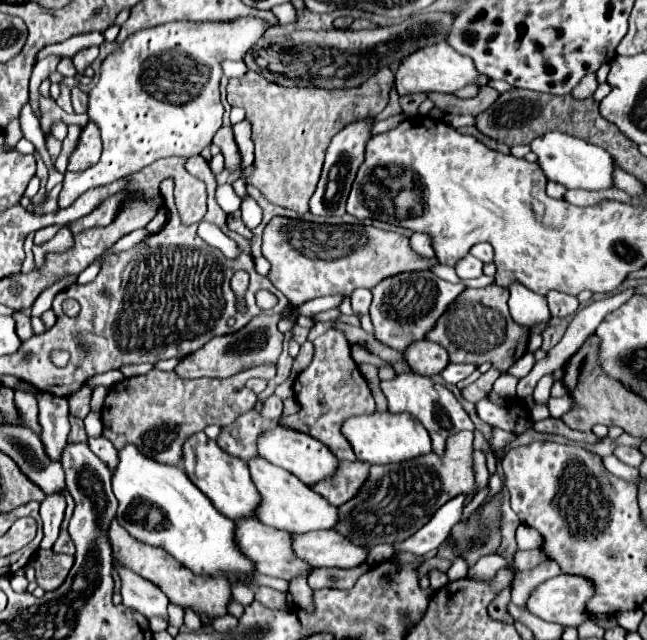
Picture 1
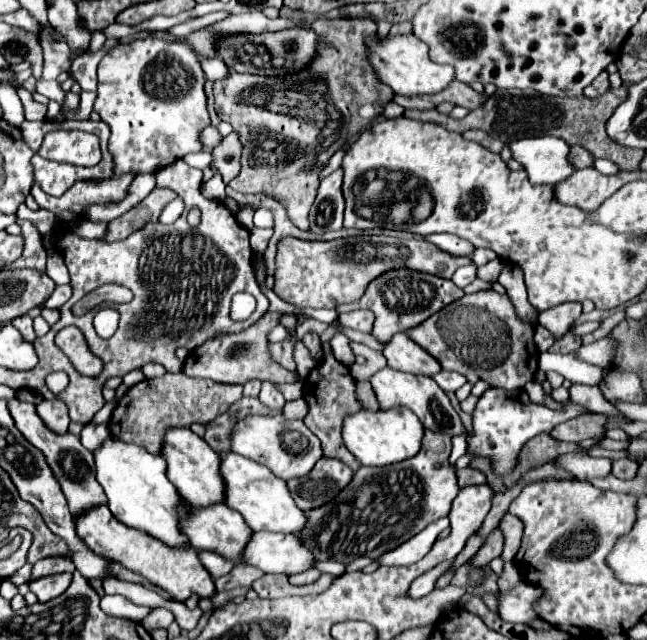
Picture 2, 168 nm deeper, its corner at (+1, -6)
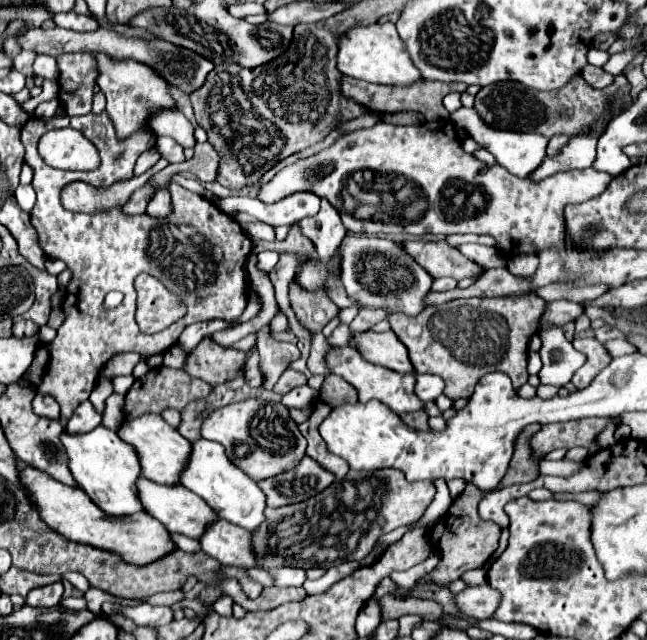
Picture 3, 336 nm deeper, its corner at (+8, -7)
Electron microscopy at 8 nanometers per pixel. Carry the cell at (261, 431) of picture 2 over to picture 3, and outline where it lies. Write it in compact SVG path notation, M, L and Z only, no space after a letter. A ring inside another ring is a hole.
M258 397L214 409L202 421L202 437L224 445L228 459L254 481L288 471L306 455L306 439L298 431L298 425L292 421L288 409L282 403Z

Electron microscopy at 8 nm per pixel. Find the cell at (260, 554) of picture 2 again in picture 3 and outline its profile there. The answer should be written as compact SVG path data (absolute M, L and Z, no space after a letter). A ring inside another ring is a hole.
M216 519L210 523L200 539L200 547L204 553L218 559L222 565L236 567L256 567L256 557L250 547L250 531L242 527L234 527L234 523L226 523L224 519Z

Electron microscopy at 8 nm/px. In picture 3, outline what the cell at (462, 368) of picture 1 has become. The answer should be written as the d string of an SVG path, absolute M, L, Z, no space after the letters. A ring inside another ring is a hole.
M432 373L416 375L414 393L418 395L418 399L434 401L438 395L442 395L442 391L444 391L444 381L438 375L432 375Z

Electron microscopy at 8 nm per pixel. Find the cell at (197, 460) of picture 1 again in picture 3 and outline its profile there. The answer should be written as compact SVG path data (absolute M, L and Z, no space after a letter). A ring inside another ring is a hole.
M140 415L138 419L126 421L118 429L118 437L128 443L136 453L142 467L142 475L156 483L180 483L180 473L186 467L186 461L190 457L190 441L184 439L174 427L170 427L160 415Z

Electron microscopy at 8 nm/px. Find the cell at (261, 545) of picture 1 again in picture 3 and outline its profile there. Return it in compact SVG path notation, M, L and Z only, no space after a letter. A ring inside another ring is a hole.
M140 477L138 483L136 483L136 489L138 489L136 493L138 493L138 499L140 499L144 511L150 513L152 517L156 517L170 533L182 533L186 537L200 539L202 531L208 527L208 523L218 519L218 515L214 515L214 511L210 511L210 507L206 507L204 499L194 495L192 491L188 491L180 483L176 483L176 485L160 485L160 483L154 483L150 479Z

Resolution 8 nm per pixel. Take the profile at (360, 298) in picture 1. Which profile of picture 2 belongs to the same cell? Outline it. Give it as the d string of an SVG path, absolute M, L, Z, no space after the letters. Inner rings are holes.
M353 310L347 314L339 314L339 322L359 332L369 332L373 326L373 312L371 310Z

